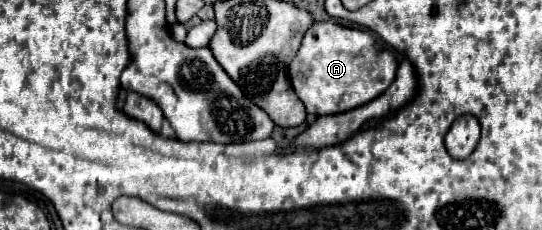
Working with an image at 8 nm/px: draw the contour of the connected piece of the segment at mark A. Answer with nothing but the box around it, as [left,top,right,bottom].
[288,21,398,115]

